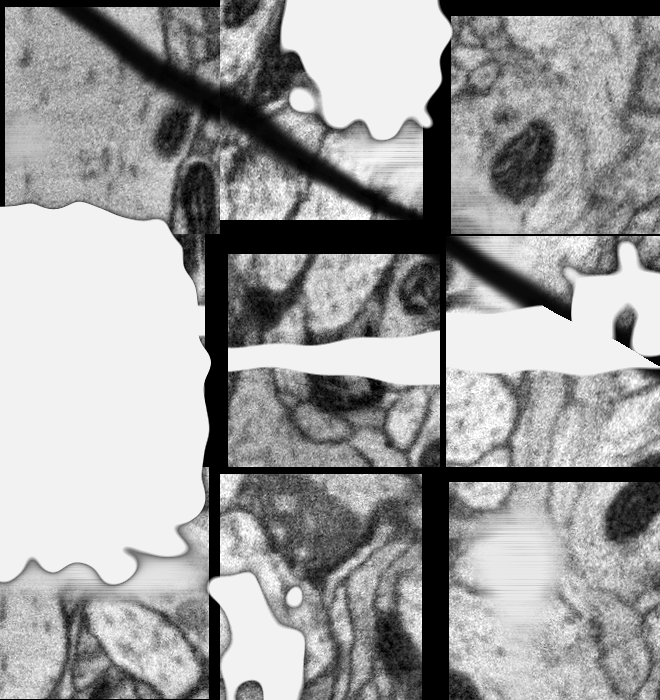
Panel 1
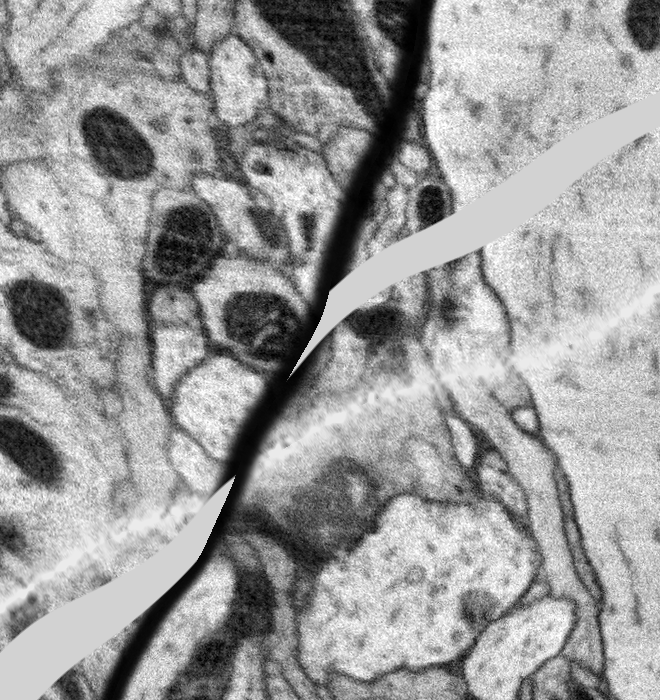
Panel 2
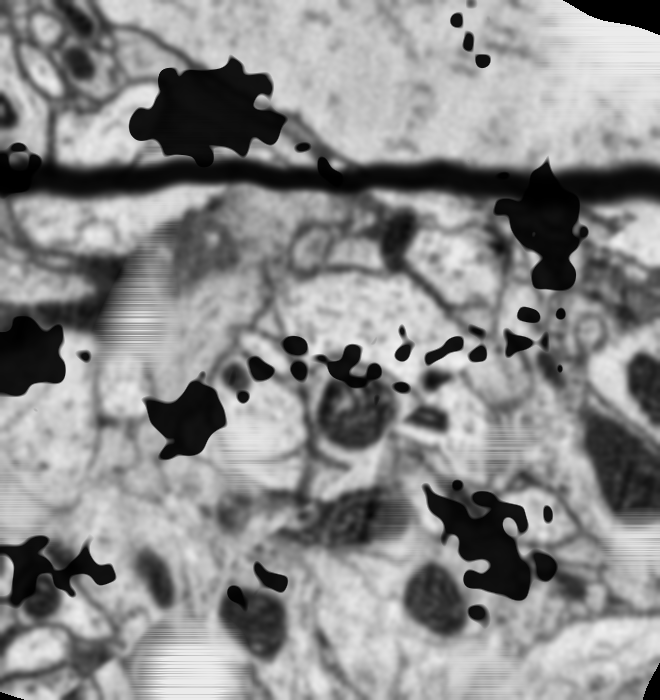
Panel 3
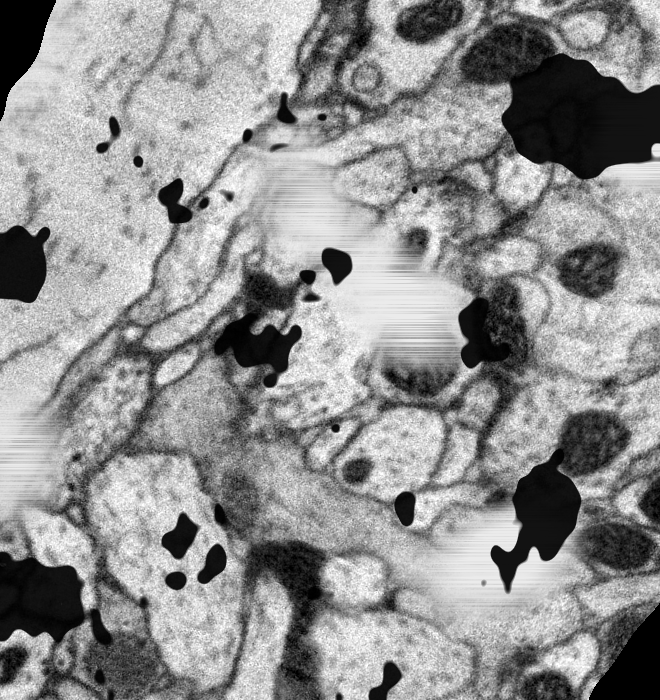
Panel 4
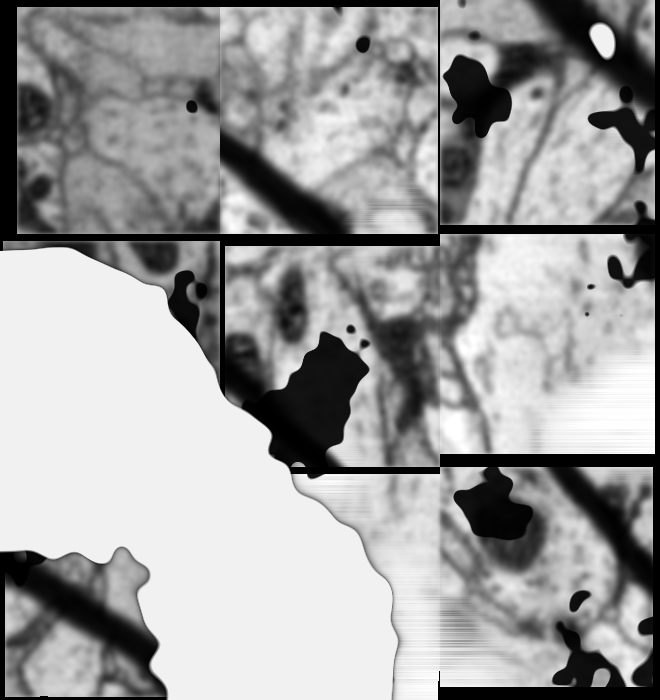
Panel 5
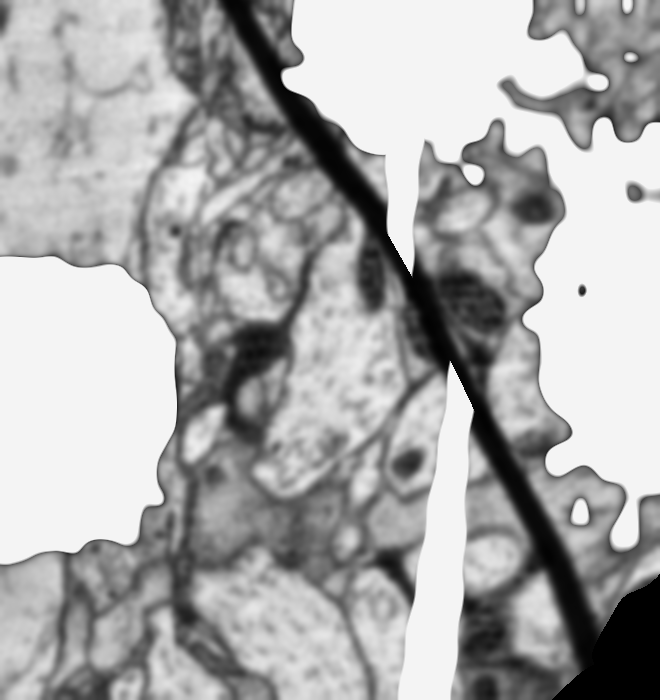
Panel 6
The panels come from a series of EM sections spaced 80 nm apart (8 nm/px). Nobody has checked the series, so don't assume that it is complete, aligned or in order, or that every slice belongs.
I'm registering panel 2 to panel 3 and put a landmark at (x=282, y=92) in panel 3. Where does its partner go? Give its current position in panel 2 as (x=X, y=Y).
(x=590, y=499)

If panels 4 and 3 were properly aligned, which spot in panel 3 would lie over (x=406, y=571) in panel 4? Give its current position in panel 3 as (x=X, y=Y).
(x=139, y=433)

